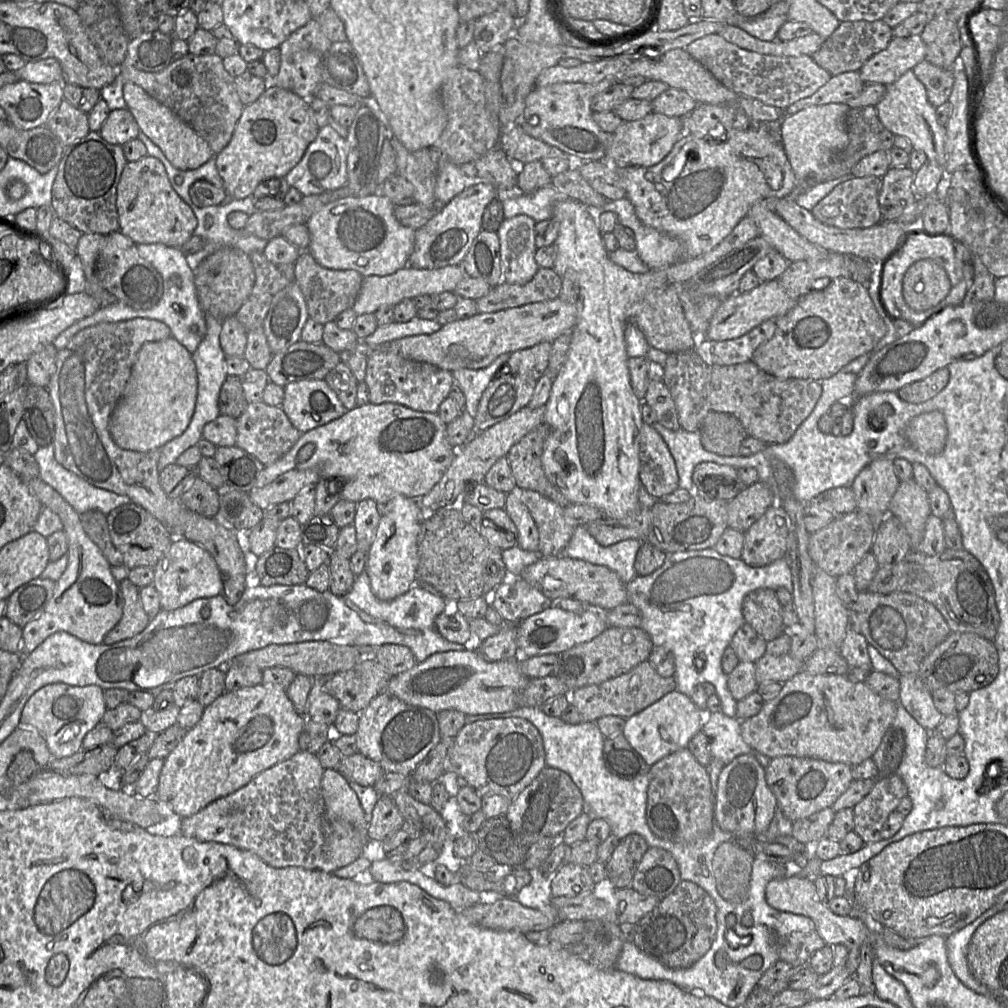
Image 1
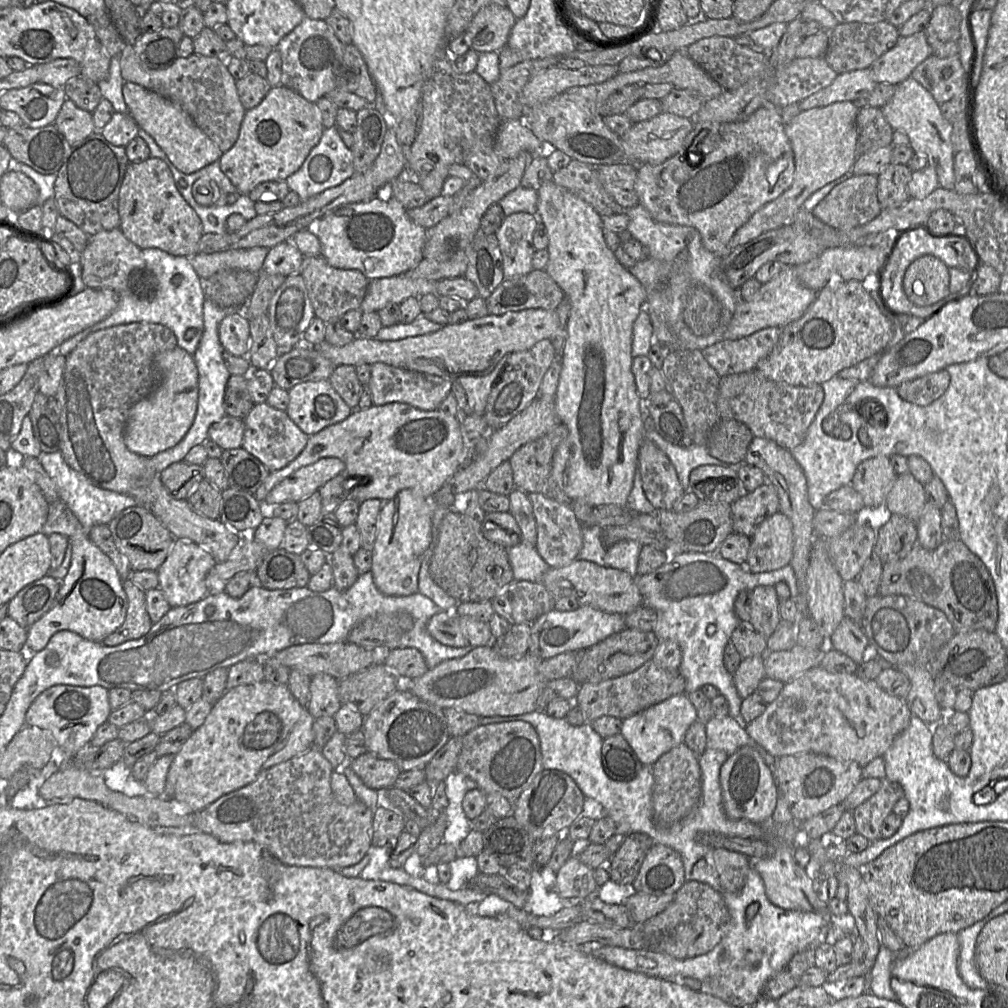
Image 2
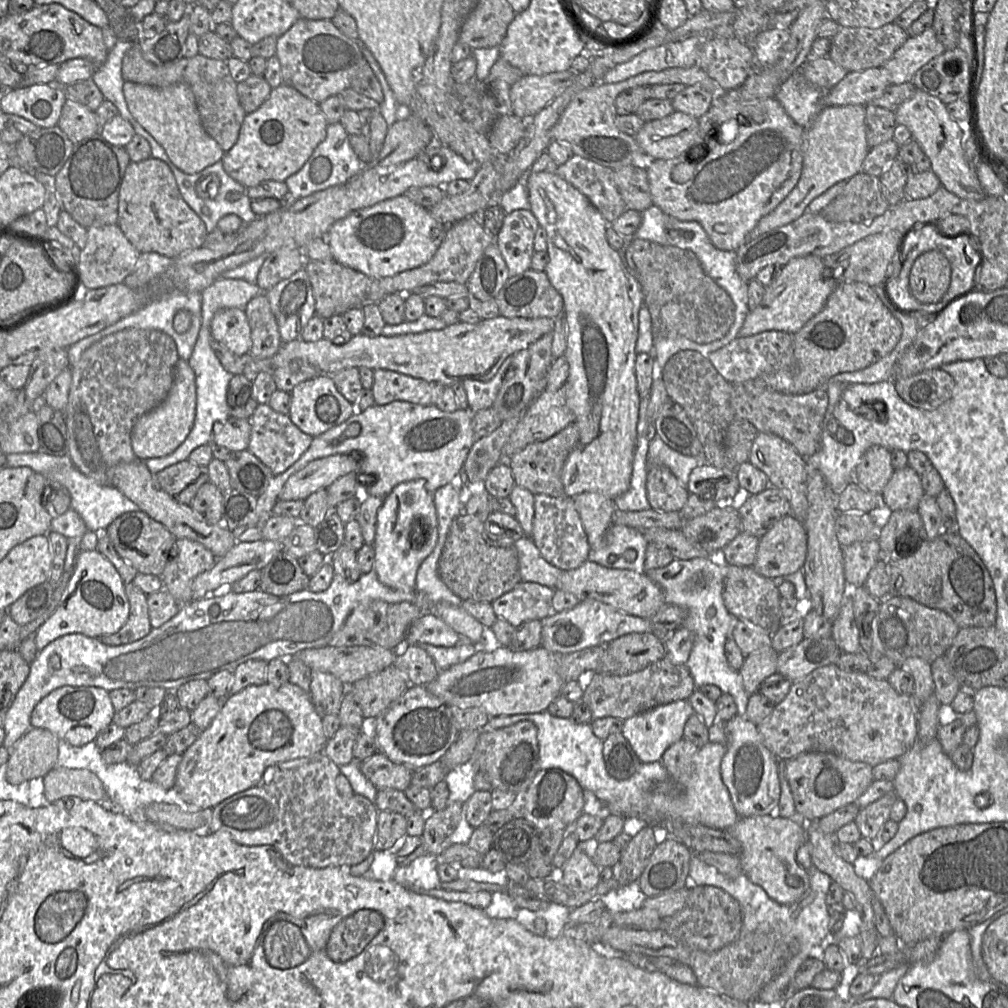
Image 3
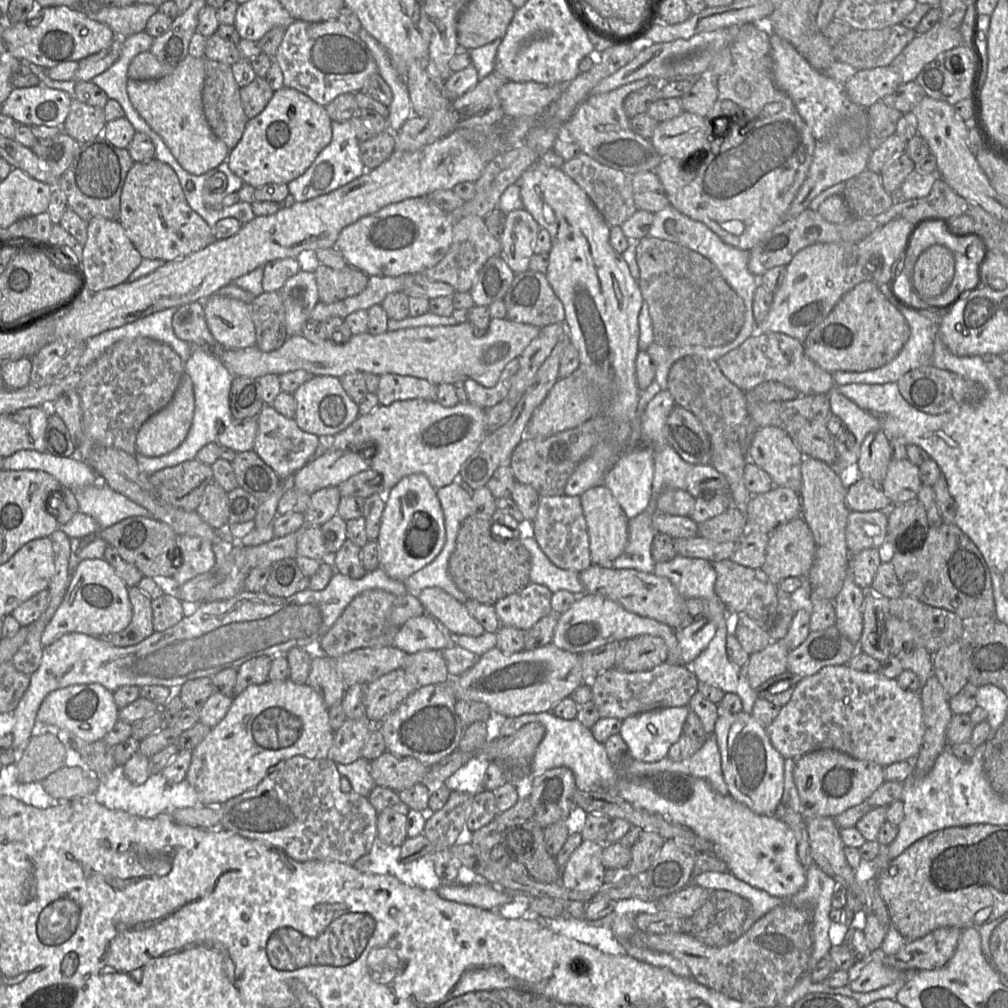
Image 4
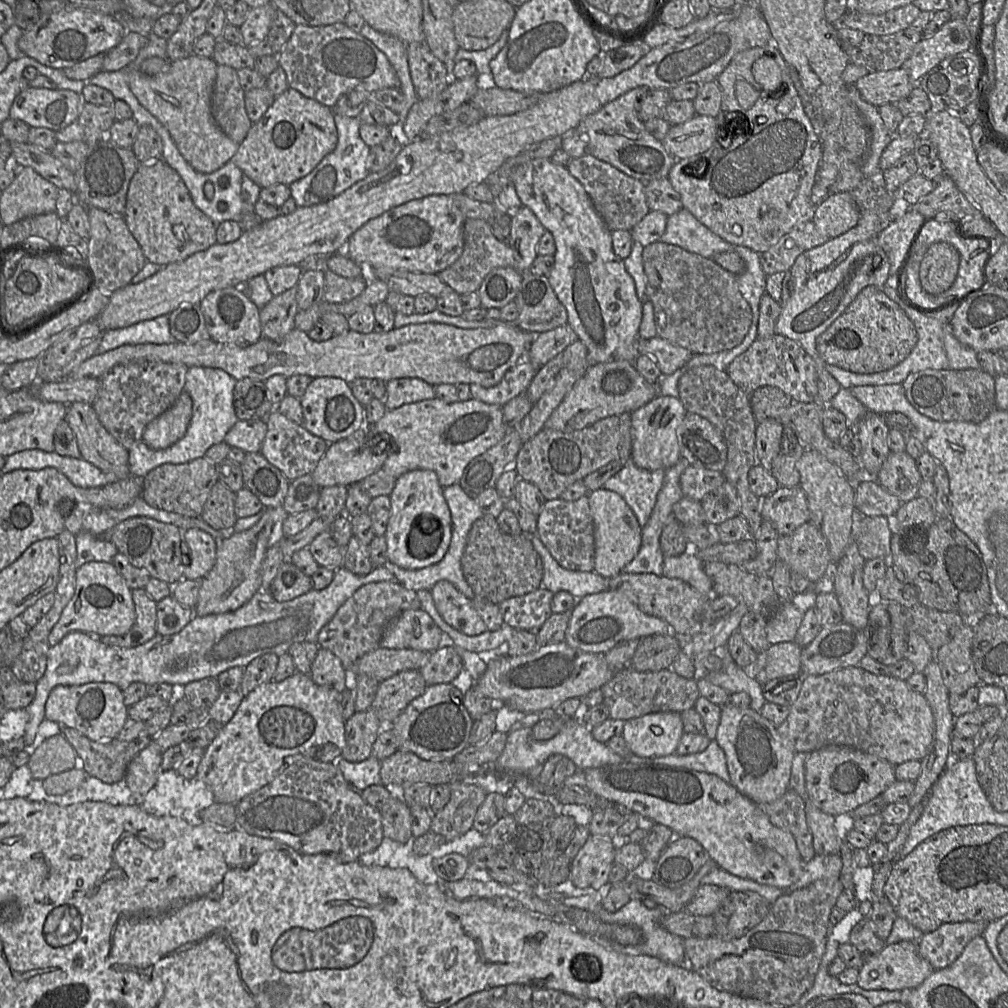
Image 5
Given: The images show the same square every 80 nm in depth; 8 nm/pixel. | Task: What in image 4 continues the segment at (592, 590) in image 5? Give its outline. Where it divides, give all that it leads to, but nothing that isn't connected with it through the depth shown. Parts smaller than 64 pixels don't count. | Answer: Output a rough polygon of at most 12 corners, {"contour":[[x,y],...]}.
{"contour":[[529,532],[531,583],[552,593],[584,594],[580,572],[555,566]]}

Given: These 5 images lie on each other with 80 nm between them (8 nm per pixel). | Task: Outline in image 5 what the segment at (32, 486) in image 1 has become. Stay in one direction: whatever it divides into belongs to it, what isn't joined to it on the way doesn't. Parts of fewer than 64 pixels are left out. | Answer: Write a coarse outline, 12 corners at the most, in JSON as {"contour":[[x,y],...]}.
{"contour":[[112,562],[76,570],[52,647],[73,631],[126,634],[132,589]]}

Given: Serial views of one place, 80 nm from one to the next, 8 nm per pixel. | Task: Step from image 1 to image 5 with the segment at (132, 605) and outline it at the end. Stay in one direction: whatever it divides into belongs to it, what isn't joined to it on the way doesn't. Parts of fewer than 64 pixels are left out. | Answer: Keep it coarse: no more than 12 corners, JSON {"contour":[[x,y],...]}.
{"contour":[[133,589],[136,619],[120,636],[101,636],[121,648],[142,645],[157,635],[157,602]]}

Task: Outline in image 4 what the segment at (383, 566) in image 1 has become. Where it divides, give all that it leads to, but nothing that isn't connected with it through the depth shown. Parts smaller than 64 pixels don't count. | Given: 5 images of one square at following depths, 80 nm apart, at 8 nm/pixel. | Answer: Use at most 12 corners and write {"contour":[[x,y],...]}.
{"contour":[[424,474],[385,493],[379,568],[404,581],[444,547],[444,514]]}

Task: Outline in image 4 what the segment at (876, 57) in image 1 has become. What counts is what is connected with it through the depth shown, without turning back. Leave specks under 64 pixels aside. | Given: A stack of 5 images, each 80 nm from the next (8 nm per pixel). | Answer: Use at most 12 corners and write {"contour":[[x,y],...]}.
{"contour":[[938,22],[893,60],[903,83],[962,45],[959,29]]}

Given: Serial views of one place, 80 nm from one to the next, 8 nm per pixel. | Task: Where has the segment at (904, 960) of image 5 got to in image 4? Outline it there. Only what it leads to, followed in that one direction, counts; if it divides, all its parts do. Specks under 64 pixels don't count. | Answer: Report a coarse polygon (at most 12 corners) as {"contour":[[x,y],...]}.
{"contour":[[881,949],[874,951],[858,978],[847,985],[865,993],[888,986],[913,971],[884,965]]}

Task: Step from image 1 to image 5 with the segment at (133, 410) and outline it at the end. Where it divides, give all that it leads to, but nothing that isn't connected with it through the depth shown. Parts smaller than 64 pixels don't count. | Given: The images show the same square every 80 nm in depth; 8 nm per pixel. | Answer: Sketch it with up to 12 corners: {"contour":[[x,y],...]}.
{"contour":[[183,390],[146,426],[142,441],[166,449],[185,436],[192,399]]}

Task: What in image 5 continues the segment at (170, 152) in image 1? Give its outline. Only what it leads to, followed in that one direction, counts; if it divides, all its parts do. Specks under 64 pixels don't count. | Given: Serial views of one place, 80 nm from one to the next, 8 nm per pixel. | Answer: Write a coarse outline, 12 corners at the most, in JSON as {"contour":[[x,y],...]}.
{"contour":[[192,54],[129,72],[134,96],[200,173],[240,145],[211,113],[217,66]]}

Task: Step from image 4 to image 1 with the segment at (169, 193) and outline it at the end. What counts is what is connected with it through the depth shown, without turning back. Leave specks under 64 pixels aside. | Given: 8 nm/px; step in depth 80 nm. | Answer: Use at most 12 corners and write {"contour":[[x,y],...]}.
{"contour":[[152,156],[127,162],[119,231],[181,248],[197,218]]}

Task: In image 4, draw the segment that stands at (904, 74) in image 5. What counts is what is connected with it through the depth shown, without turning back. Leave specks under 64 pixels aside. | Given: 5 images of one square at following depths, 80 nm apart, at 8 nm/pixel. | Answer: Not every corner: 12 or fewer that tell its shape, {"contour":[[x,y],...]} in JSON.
{"contour":[[891,66],[860,70],[844,83],[868,108],[902,84]]}

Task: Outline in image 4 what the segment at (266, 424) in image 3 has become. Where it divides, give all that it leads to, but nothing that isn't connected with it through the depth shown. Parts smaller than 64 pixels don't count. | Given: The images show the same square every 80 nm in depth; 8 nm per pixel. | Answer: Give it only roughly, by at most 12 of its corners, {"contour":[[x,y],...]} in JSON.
{"contour":[[265,405],[253,451],[281,480],[305,466],[322,439]]}

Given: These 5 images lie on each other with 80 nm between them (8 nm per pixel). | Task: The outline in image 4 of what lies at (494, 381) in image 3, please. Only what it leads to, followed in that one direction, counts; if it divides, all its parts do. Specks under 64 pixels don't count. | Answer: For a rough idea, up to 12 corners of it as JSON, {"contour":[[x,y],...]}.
{"contour":[[518,358],[486,388],[464,381],[469,403],[489,409],[503,401],[519,370]]}

